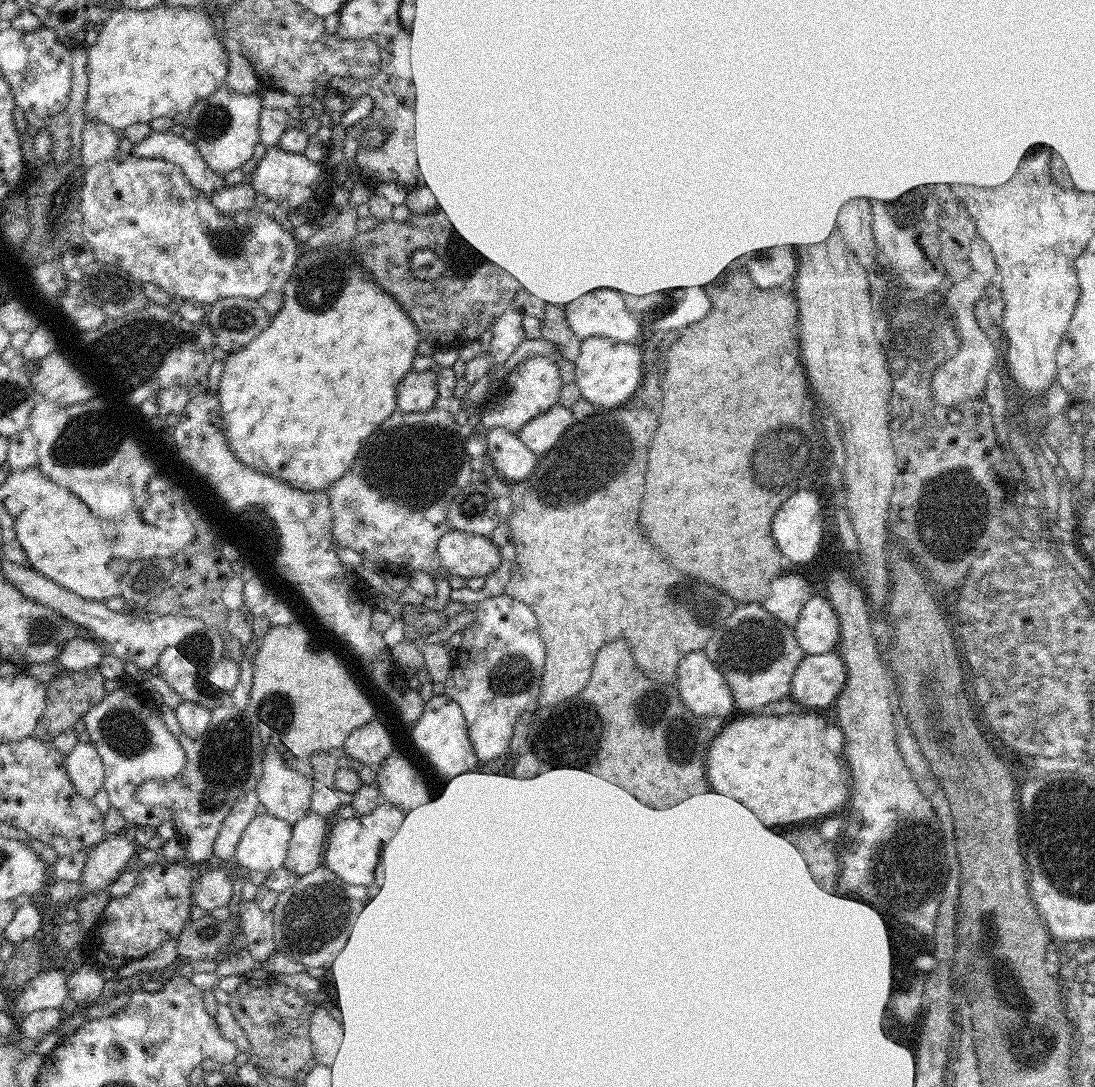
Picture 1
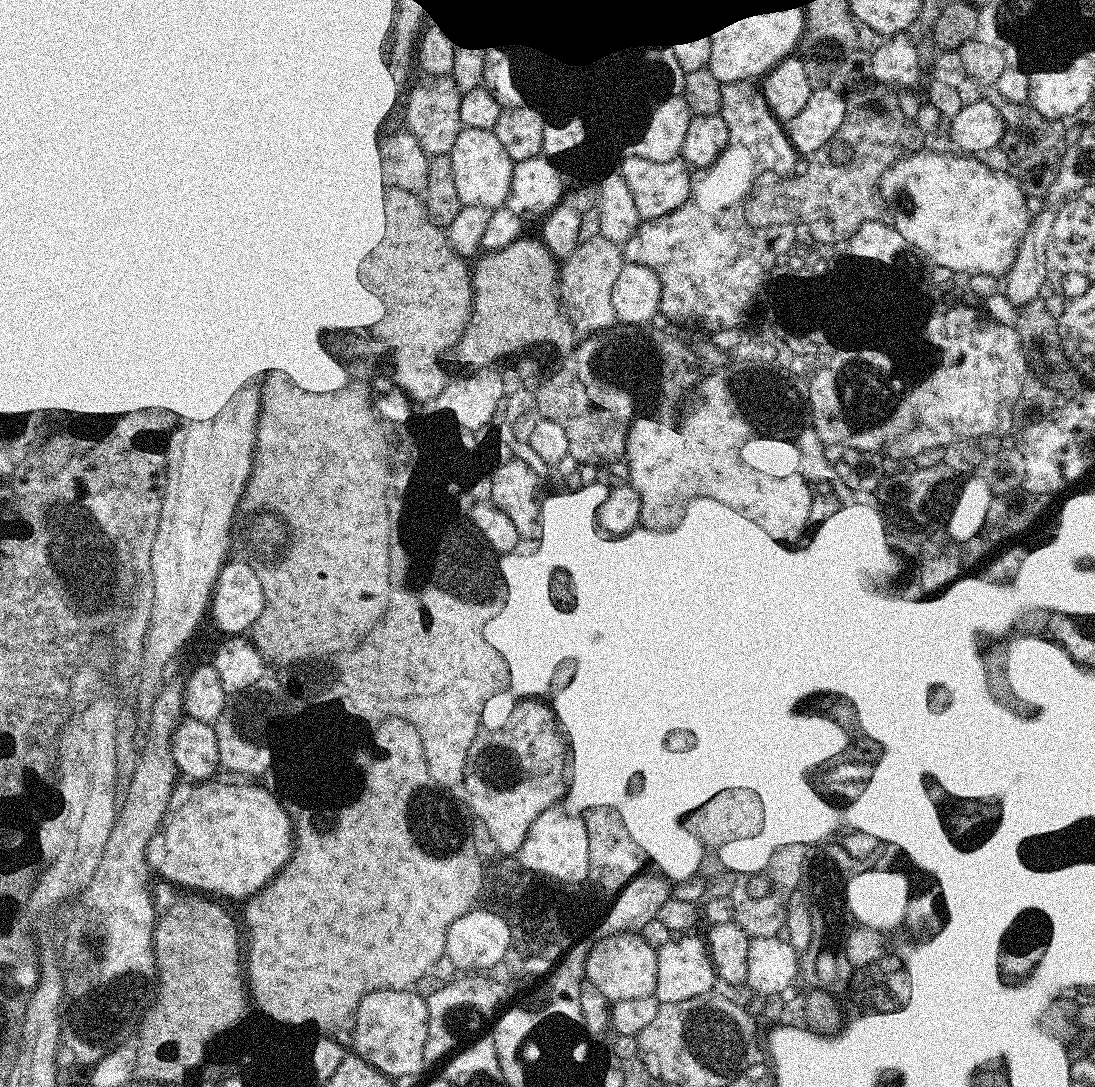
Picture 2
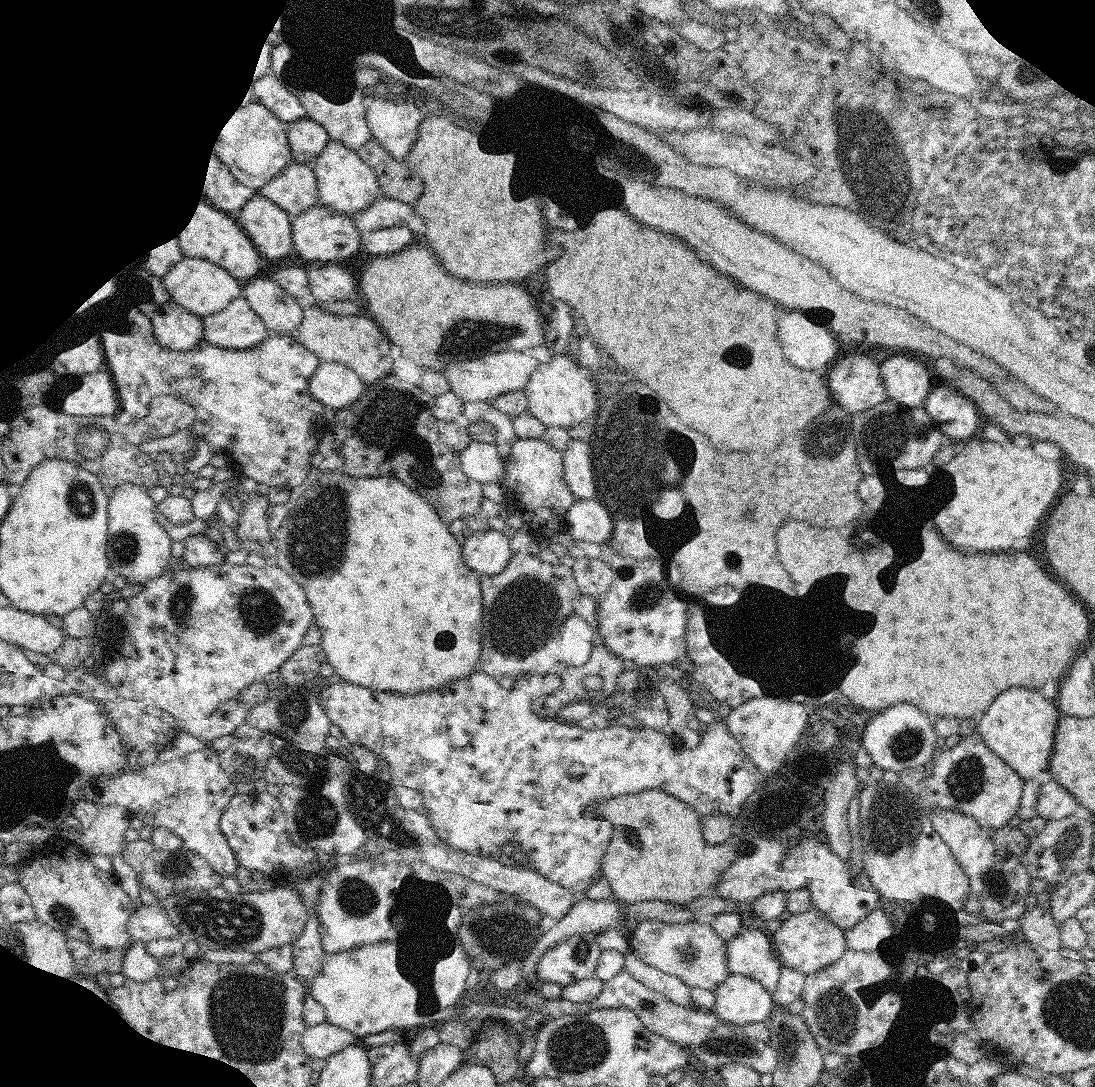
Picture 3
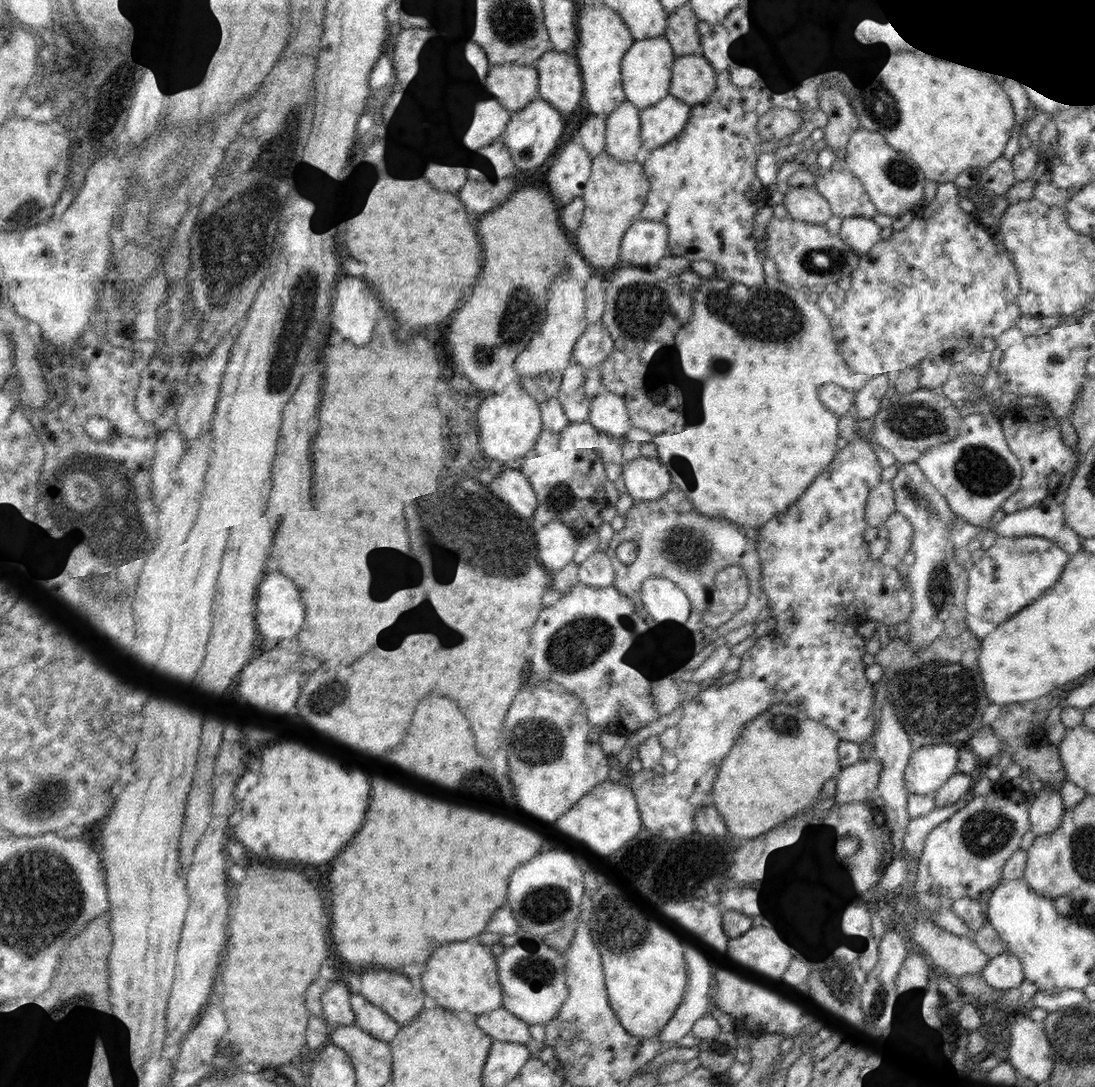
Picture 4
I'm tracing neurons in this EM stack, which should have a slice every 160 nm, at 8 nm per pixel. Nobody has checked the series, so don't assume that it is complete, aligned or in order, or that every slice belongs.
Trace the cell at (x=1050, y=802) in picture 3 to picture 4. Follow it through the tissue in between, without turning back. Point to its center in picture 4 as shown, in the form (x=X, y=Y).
(x=503, y=1061)

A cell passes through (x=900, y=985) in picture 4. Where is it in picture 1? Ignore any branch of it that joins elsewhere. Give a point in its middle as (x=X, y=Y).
(x=215, y=890)

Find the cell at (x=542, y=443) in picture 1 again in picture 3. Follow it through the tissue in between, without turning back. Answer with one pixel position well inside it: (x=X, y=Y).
(x=577, y=455)

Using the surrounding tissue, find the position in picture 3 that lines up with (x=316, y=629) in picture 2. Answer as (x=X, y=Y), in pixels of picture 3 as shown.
(x=777, y=426)

